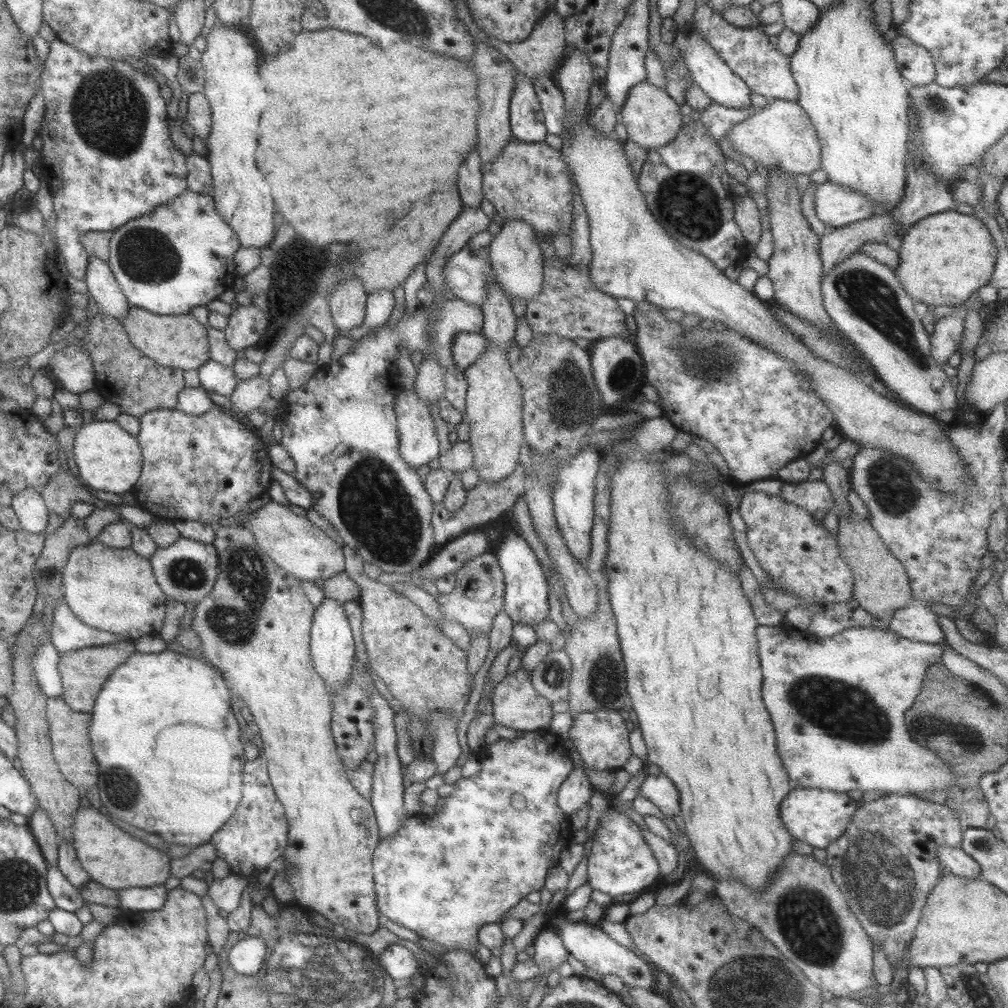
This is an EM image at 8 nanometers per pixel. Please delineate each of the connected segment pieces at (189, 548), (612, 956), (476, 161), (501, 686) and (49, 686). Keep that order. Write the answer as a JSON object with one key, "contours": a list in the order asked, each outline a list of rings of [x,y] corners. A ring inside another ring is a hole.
{"contours":[[[[180,535],[180,538],[167,546],[158,547],[149,558],[152,573],[165,598],[177,600],[179,602],[199,602],[205,598],[211,588],[213,580],[217,578],[217,551],[212,544],[202,544],[195,540],[188,540]]],[[[557,916],[555,920],[546,924],[547,927],[553,927],[559,937],[565,950],[573,958],[580,961],[584,967],[599,973],[602,977],[606,974],[615,974],[623,981],[625,987],[635,986],[641,990],[653,990],[654,977],[652,968],[645,963],[645,959],[636,956],[631,950],[618,944],[609,935],[607,935],[599,926],[587,924],[587,922],[572,921],[566,916]]],[[[475,146],[469,150],[467,158],[461,162],[459,176],[457,177],[458,195],[463,207],[479,207],[482,192],[482,172],[480,169],[481,159]]],[[[523,667],[517,668],[513,673],[505,675],[501,682],[493,686],[491,696],[491,713],[493,713],[493,724],[501,724],[516,731],[539,731],[547,730],[551,722],[551,703],[539,695],[529,679],[530,672]]],[[[50,642],[37,643],[31,657],[33,676],[37,678],[37,684],[41,692],[49,698],[57,698],[63,693],[62,682],[57,668],[59,653]]]]}

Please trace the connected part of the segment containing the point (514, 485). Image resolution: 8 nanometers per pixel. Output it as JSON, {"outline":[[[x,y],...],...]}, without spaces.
{"outline":[[[517,465],[511,474],[499,480],[499,482],[485,482],[478,480],[472,489],[466,491],[465,502],[455,512],[449,513],[442,502],[433,503],[431,526],[433,528],[433,543],[435,546],[443,547],[444,544],[454,540],[456,536],[473,530],[476,526],[480,527],[486,522],[497,522],[503,519],[505,512],[511,510],[513,504],[521,494],[528,488],[528,479]]]}

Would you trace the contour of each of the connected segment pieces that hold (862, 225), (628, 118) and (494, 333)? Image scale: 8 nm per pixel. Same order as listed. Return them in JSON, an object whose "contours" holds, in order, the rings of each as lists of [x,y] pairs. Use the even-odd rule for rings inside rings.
{"contours":[[[[889,212],[826,231],[820,238],[820,260],[824,276],[843,258],[857,251],[863,242],[887,242],[897,234],[897,225]]],[[[647,81],[635,84],[629,89],[619,112],[619,121],[625,127],[626,138],[647,150],[656,149],[671,142],[681,129],[683,120],[679,101]]],[[[495,280],[488,285],[488,294],[480,312],[483,317],[481,334],[496,346],[509,349],[514,341],[516,323],[510,300],[496,288]]]]}

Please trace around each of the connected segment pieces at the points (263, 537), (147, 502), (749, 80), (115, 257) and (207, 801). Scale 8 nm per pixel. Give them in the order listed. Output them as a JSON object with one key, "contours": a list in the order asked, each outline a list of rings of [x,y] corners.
{"contours":[[[[275,501],[260,506],[246,523],[257,547],[265,552],[279,568],[299,580],[323,580],[345,570],[342,547],[330,540],[305,516],[298,516]]],[[[214,405],[208,412],[205,412],[205,414],[197,416],[185,414],[176,409],[163,408],[145,412],[145,414],[141,415],[138,419],[140,422],[139,432],[135,438],[142,452],[142,467],[139,478],[134,484],[130,501],[154,516],[182,520],[197,520],[197,522],[201,522],[201,524],[215,527],[216,522],[218,522],[220,518],[227,519],[229,516],[235,518],[239,512],[243,512],[250,500],[257,498],[257,496],[262,495],[267,491],[272,479],[271,467],[273,467],[269,454],[267,454],[268,445],[261,441],[260,436],[257,434],[257,430],[254,427],[247,426],[234,418],[231,418],[228,414],[221,413],[219,406]]],[[[696,3],[691,27],[699,32],[706,43],[718,54],[718,58],[731,69],[753,93],[769,100],[796,101],[798,88],[789,70],[790,57],[779,52],[767,39],[762,27],[737,28],[729,24],[722,13],[709,9],[709,5]]],[[[189,189],[183,191],[177,198],[116,228],[108,247],[108,268],[127,303],[154,315],[185,315],[191,308],[207,305],[221,293],[235,289],[239,281],[233,257],[240,244],[237,235],[217,214],[211,194],[199,194]]],[[[169,646],[161,652],[143,654],[135,651],[125,659],[125,664],[117,666],[107,677],[104,686],[101,687],[99,694],[95,697],[95,706],[91,710],[91,724],[89,724],[90,748],[93,756],[99,764],[99,798],[103,808],[109,814],[115,814],[117,818],[129,822],[135,828],[141,828],[145,832],[157,834],[163,838],[164,842],[171,844],[189,845],[194,848],[201,844],[209,843],[211,835],[233,815],[241,799],[242,788],[242,769],[244,766],[244,748],[241,745],[239,726],[231,710],[231,698],[228,686],[223,675],[215,667],[207,666],[200,660],[183,655],[180,649]]]]}

